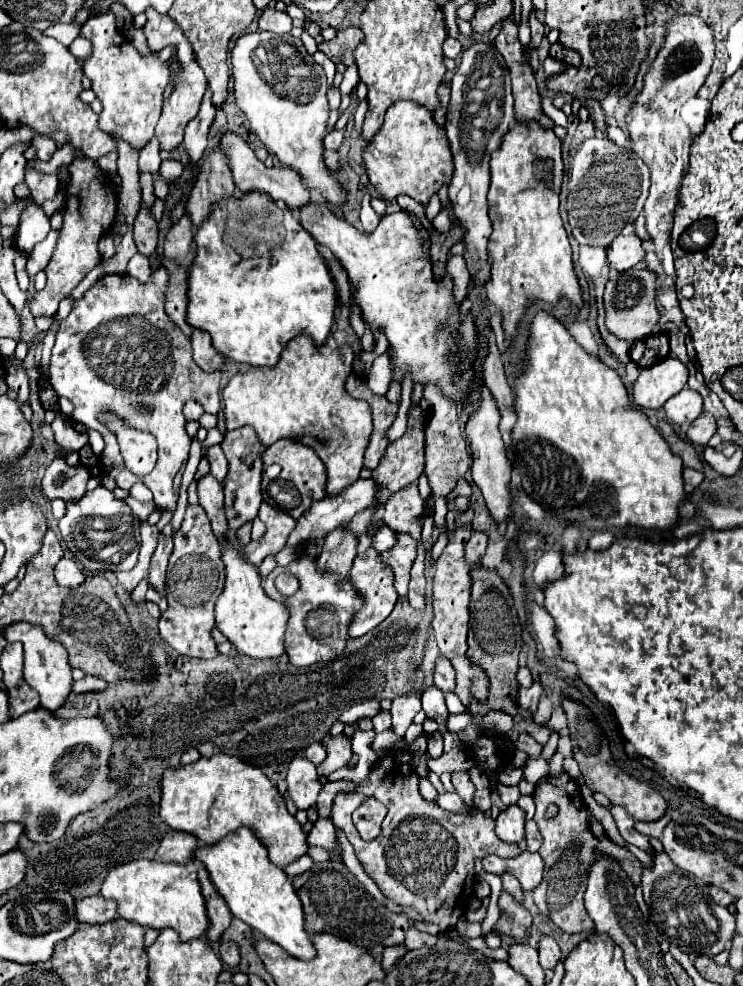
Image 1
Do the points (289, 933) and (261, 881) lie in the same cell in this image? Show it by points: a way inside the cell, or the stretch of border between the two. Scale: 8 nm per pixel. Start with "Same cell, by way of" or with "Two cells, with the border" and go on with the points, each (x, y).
Same cell, by way of (280, 915)

